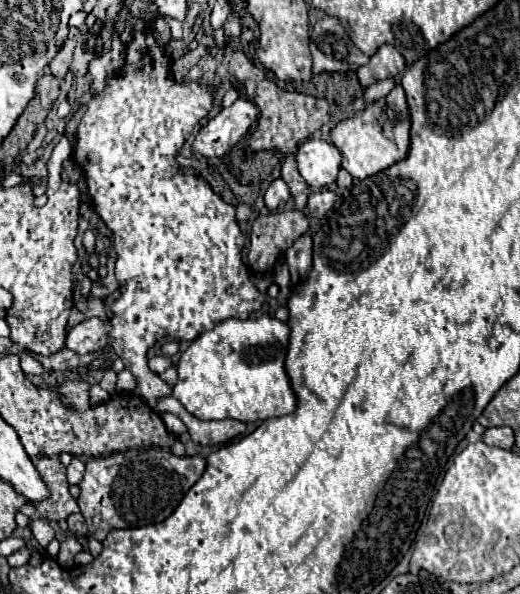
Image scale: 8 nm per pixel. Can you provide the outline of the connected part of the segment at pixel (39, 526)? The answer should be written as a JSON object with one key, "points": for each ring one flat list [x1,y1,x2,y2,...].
{"points":[[32,519,30,531,32,531,32,535,36,537,38,545,42,545,42,547,48,547,48,543,54,539,54,529,48,525,48,521]]}

